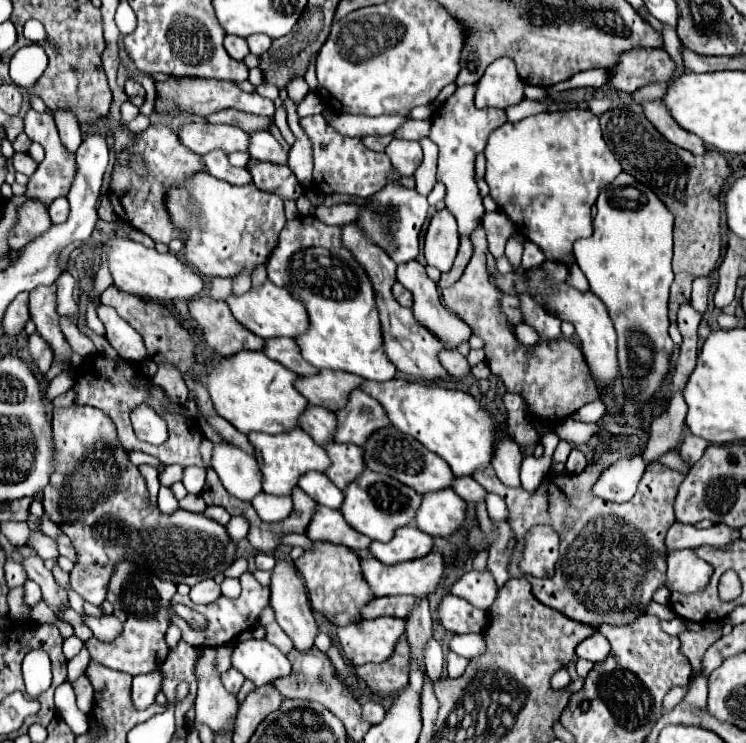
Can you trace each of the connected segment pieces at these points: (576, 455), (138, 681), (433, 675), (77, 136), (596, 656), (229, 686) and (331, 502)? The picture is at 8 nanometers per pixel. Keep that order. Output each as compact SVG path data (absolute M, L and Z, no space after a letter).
M573 449L567 463L565 463L565 467L567 467L569 473L581 473L587 467L587 459L579 449Z
M159 671L151 673L151 675L137 675L133 677L133 707L137 711L143 711L147 709L149 705L153 705L155 701L155 695L159 693Z
M433 637L425 645L425 671L433 683L441 677L441 671L443 671L443 651Z
M53 113L55 121L57 121L57 129L59 129L59 137L61 143L65 145L65 149L69 153L75 153L77 147L81 145L81 127L77 123L77 119L71 113Z
M597 631L597 633L593 633L591 637L587 637L585 641L581 641L581 643L577 645L577 655L579 655L581 659L593 661L593 663L605 661L607 655L609 655L609 641Z
M231 667L229 671L225 671L225 673L221 675L221 681L223 681L223 685L225 685L225 689L227 689L229 693L237 695L237 691L241 689L241 685L243 685L245 677L243 677L235 667Z
M309 471L307 475L301 475L299 487L311 495L317 503L323 503L325 507L339 509L339 503L343 503L343 493L327 479L325 473L319 471Z

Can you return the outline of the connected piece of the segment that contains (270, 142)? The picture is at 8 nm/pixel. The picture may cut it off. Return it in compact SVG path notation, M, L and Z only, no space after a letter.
M269 131L249 133L249 155L253 159L267 159L271 163L287 163L287 153Z

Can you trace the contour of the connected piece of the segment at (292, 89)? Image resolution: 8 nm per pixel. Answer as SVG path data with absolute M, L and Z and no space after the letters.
M291 79L291 83L287 85L287 93L289 93L289 99L299 105L303 101L303 97L309 93L309 87L305 83L305 79Z

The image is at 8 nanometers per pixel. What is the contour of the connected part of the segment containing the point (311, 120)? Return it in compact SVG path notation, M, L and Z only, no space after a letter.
M311 115L301 119L301 127L313 141L315 169L313 169L313 185L321 189L325 195L347 193L347 195L373 195L387 185L391 163L385 153L369 151L361 139L339 135L333 127L327 127L323 115Z

